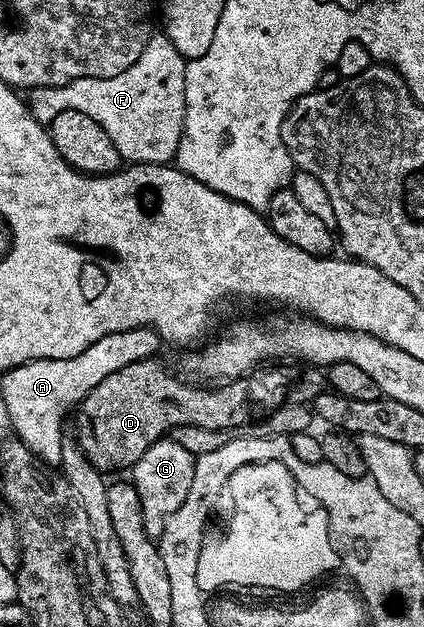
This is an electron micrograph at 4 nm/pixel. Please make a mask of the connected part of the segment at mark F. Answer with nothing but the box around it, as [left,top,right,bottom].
[25,32,187,165]

